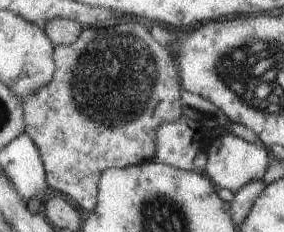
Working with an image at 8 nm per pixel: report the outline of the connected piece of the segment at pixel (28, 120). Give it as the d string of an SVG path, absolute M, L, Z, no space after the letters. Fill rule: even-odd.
M128 22L121 23L116 26L107 26L100 28L83 28L79 37L68 46L54 46L54 62L56 65L54 79L43 88L40 88L35 94L27 96L23 100L24 112L24 133L27 134L33 143L39 150L41 161L44 165L46 173L47 187L57 189L65 195L69 195L71 199L75 199L77 203L86 211L95 211L98 202L98 183L101 174L109 167L129 167L129 165L135 165L135 163L143 163L145 159L149 159L149 162L153 161L156 154L155 136L157 127L161 123L176 122L182 115L181 111L181 90L180 73L178 72L177 61L174 58L172 51L169 51L166 47L163 47L160 43L157 43L156 39L149 33L148 29L143 27L143 22ZM119 89L121 89L121 95L123 91L127 91L129 95L133 95L133 99L121 99L119 97Z

